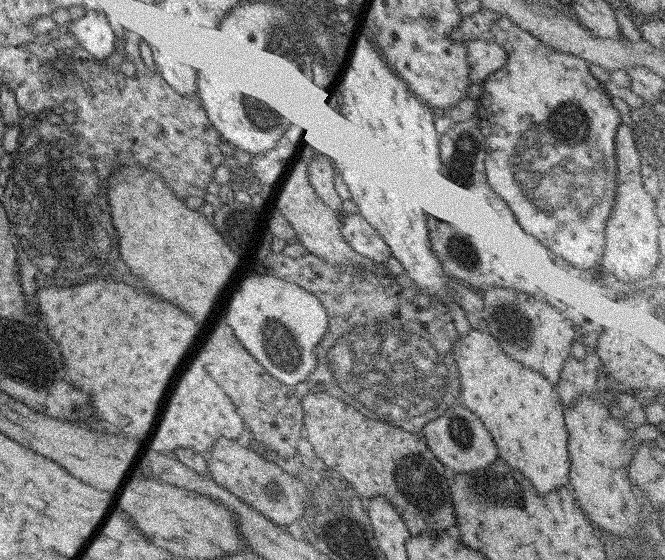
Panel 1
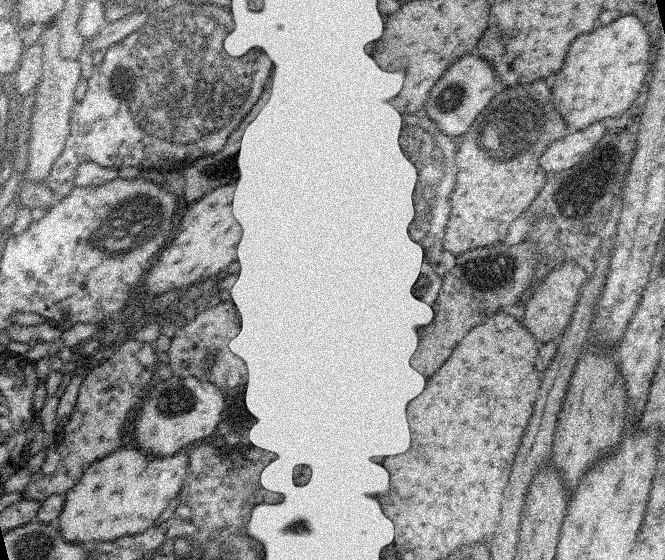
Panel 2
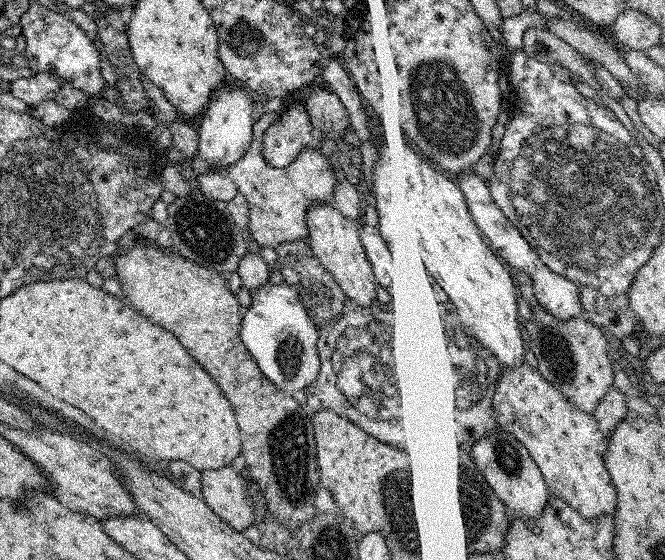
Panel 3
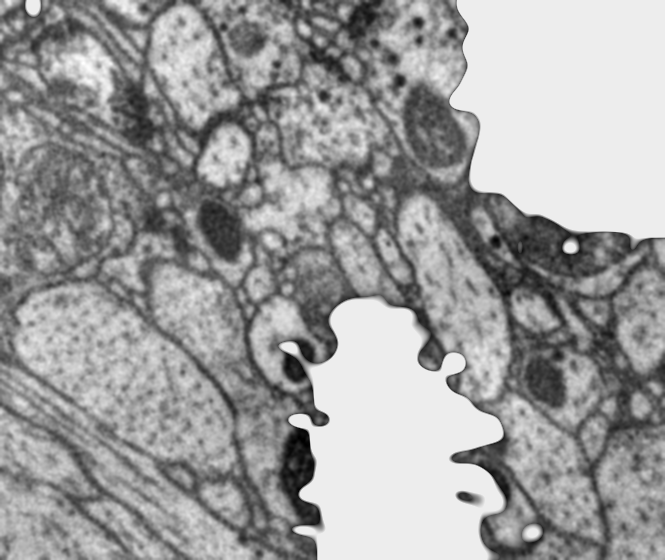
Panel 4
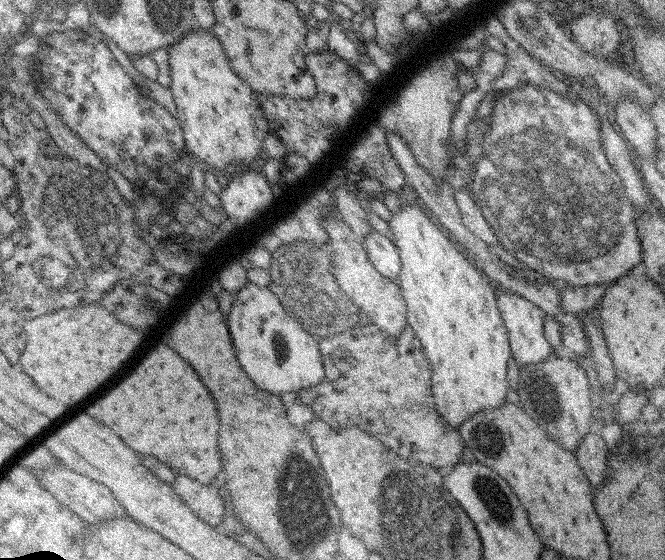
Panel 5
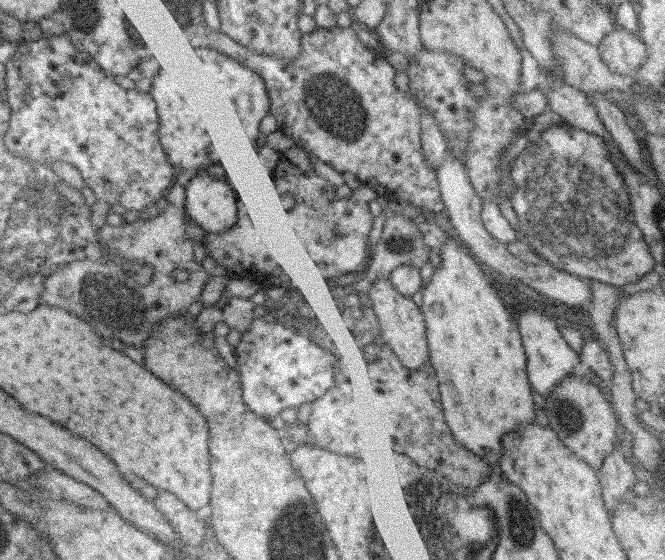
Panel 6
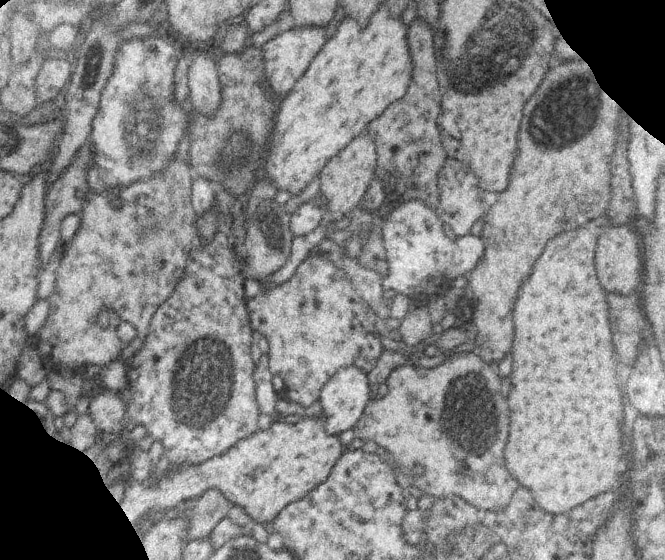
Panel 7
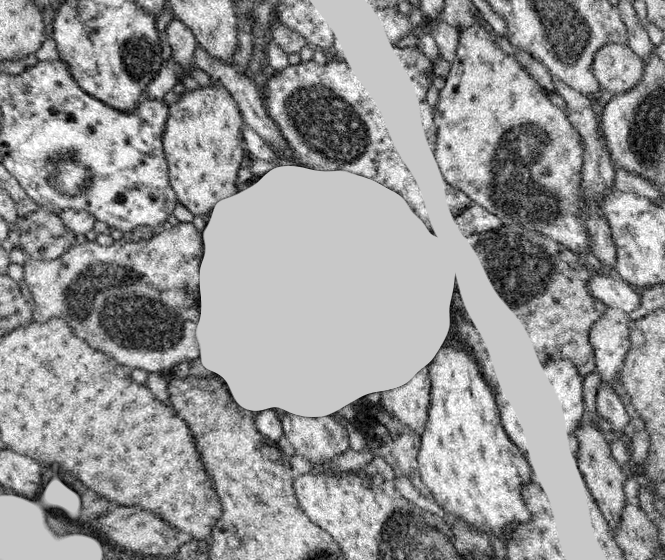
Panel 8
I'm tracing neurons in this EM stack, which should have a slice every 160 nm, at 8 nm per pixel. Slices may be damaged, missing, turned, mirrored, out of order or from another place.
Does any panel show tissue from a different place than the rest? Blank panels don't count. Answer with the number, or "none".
none

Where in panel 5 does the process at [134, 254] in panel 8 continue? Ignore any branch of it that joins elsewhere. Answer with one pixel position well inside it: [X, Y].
[138, 306]

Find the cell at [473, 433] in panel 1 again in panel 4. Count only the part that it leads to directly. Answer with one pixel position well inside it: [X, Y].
[513, 523]

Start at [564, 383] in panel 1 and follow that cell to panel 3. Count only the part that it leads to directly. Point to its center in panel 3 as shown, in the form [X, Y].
[612, 408]

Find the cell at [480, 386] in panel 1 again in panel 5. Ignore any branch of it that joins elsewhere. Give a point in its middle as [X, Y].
[546, 476]

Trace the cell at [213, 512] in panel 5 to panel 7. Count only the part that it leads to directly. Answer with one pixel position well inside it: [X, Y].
[619, 263]

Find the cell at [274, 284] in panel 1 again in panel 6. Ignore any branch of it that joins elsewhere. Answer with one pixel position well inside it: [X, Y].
[280, 370]

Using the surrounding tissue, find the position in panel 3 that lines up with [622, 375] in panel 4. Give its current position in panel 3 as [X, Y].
[635, 372]

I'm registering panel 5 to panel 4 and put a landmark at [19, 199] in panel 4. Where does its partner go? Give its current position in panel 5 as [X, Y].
[36, 218]

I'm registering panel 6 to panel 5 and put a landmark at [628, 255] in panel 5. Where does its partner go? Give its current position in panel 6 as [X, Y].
[647, 259]

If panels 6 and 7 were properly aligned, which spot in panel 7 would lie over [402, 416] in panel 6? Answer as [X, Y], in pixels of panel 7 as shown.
[406, 146]

